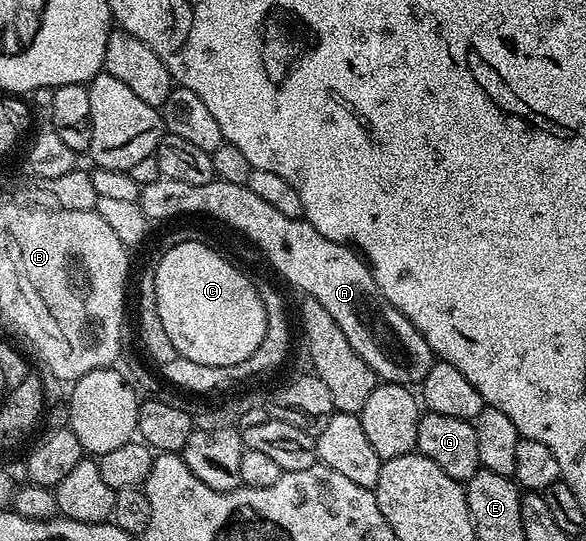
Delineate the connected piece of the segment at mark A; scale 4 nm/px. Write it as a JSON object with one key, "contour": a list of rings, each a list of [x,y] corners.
{"contour":[[[161,177],[140,189],[138,203],[152,223],[183,218],[186,214],[204,214],[244,234],[289,285],[304,290],[304,295],[317,300],[337,320],[337,328],[345,332],[345,340],[353,344],[353,352],[373,368],[376,379],[415,388],[429,376],[429,368],[437,361],[435,354],[419,329],[385,300],[366,261],[352,247],[321,236],[302,217],[290,218],[285,211],[278,210],[276,203],[267,203],[242,181],[214,180],[192,185]]]}

